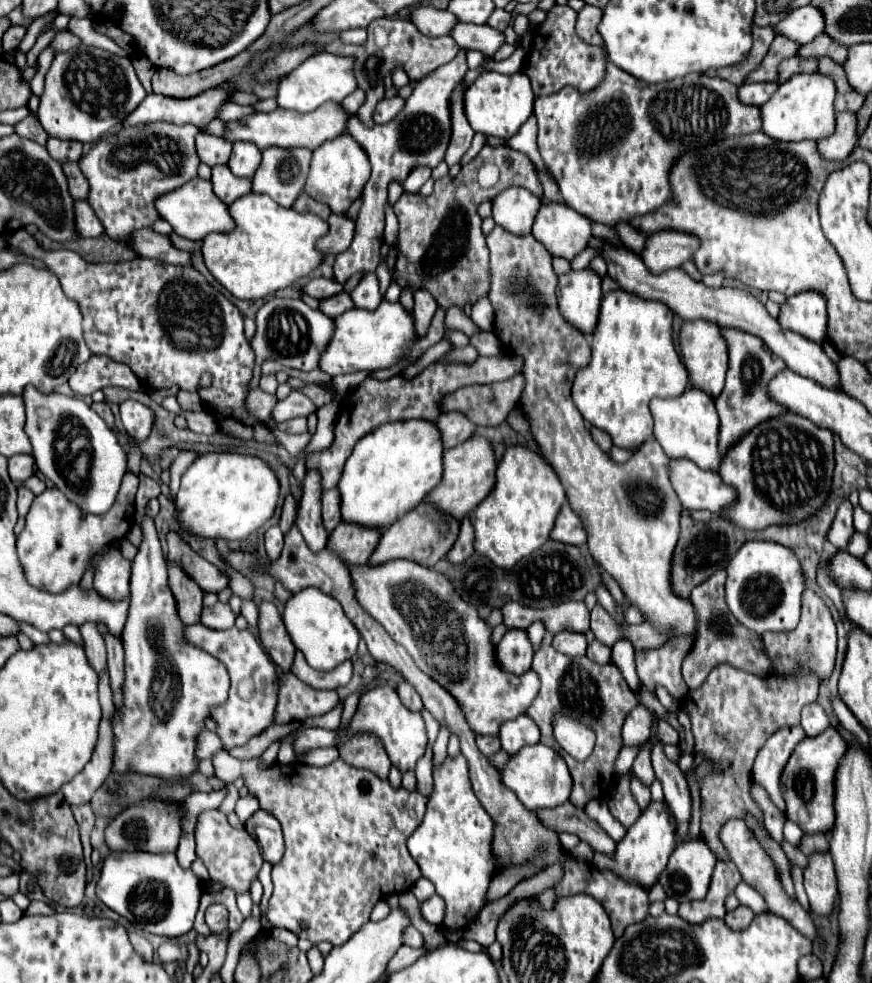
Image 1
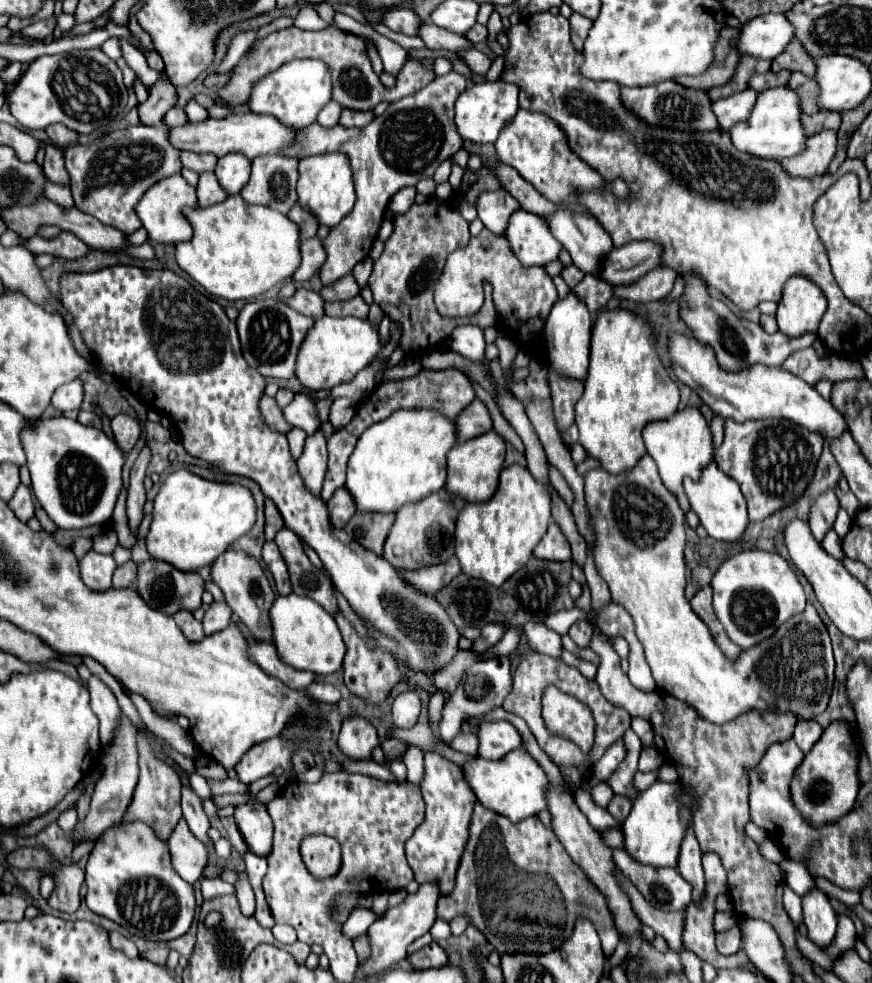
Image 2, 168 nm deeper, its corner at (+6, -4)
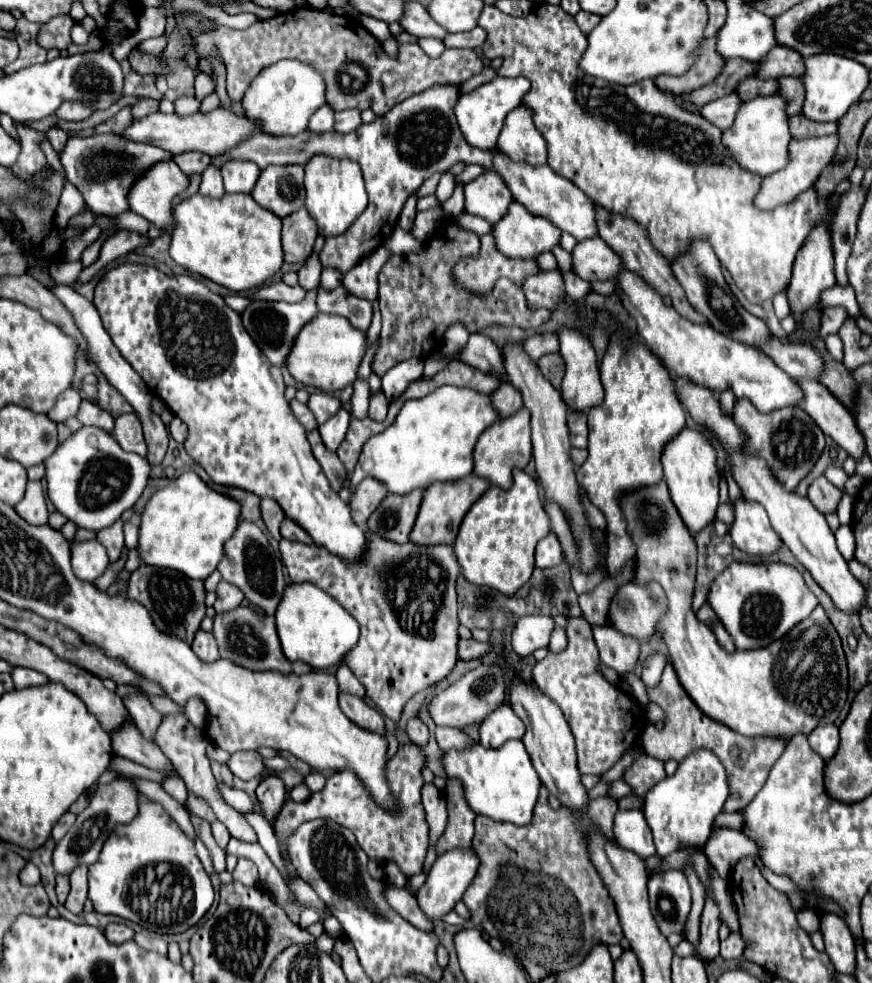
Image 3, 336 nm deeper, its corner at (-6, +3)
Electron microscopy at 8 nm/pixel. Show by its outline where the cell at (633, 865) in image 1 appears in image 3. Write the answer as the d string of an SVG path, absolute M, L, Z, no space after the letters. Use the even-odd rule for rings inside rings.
M696 751L688 755L672 777L656 783L644 801L644 817L652 829L656 853L666 857L688 845L704 845L712 831L714 817L722 811L728 797L726 771L712 751Z

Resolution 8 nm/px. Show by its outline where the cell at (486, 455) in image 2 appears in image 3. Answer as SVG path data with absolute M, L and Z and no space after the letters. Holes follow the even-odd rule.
M526 409L516 411L502 423L494 423L480 435L476 449L474 449L474 471L478 477L508 489L512 485L512 469L524 469L532 457L532 443L530 443L530 413Z

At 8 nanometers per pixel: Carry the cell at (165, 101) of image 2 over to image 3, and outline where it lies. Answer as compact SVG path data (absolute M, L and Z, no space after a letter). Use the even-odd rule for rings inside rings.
M140 99L140 101L132 107L132 115L134 115L134 119L142 119L142 117L146 117L146 115L156 113L156 111L158 111L158 105L160 105L160 101L156 101L156 99Z

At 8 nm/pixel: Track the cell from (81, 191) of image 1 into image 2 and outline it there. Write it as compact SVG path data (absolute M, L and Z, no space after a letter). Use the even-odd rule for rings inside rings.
M46 144L46 156L44 156L44 174L48 180L56 182L56 184L68 184L70 176L66 172L64 166L64 154L60 148L56 148L54 144Z

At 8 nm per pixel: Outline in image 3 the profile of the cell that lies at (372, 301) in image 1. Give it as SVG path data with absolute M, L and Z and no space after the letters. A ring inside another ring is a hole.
M336 287L334 291L324 291L318 289L318 309L320 313L330 313L330 315L342 315L352 321L358 329L368 329L372 321L372 305L366 299L360 299L344 287Z

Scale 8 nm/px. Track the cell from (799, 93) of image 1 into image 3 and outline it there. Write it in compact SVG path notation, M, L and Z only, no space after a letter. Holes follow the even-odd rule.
M778 93L770 97L756 97L740 107L734 125L724 131L724 145L728 145L728 149L744 169L766 177L788 165L790 161L788 145L792 141L792 133L788 127L786 105L788 101Z

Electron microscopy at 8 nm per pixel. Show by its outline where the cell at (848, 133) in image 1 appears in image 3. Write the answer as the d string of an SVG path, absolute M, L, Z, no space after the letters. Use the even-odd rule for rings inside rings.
M834 133L834 135L824 135L824 137L810 137L810 139L802 139L802 141L792 141L790 163L784 169L780 169L774 175L764 179L764 183L760 187L760 193L756 197L756 205L760 209L774 209L782 203L792 201L804 189L812 187L814 181L820 177L820 173L832 163L832 159L836 155L838 139L840 139L838 133Z

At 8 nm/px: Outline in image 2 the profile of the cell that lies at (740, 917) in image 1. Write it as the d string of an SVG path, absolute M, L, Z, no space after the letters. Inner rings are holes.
M734 926L728 932L720 932L716 934L716 950L724 956L736 954L740 950L740 928Z

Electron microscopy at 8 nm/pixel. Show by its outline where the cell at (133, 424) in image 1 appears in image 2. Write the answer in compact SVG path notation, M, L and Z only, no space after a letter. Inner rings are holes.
M128 414L114 416L110 428L112 428L112 434L114 434L114 442L118 444L118 448L124 454L128 454L136 446L138 438L140 438L140 432L142 432L138 420L128 416Z

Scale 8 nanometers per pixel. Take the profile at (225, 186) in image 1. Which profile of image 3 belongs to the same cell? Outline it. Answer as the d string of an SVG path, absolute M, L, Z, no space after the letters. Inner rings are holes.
M208 167L202 173L202 183L200 183L200 193L208 197L222 197L224 195L224 185L222 185L222 175L218 167Z

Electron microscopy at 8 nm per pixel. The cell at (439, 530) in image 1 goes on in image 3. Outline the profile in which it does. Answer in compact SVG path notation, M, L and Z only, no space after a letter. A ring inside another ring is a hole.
M476 475L464 477L464 481L454 481L454 483L436 483L428 487L422 495L422 505L416 517L416 523L410 531L410 541L416 545L454 545L460 523L472 503L490 487L486 479L480 479Z

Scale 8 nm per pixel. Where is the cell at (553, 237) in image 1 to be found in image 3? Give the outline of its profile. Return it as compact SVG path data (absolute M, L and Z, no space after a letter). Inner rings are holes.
M512 203L508 215L492 225L498 249L512 259L536 259L560 245L562 231L548 219L532 215L524 205Z

